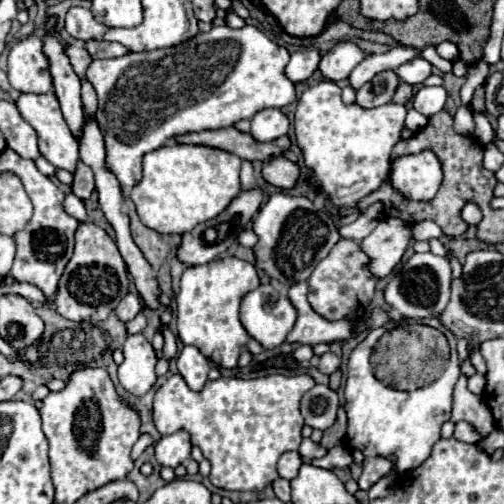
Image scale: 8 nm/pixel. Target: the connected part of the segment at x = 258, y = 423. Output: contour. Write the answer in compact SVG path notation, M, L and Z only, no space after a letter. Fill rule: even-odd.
M173 374L173 376L157 390L157 394L155 394L153 420L155 420L157 430L159 430L163 436L165 436L165 434L175 434L179 428L183 428L183 430L187 430L187 432L191 434L193 446L199 446L199 448L203 450L203 456L211 462L211 476L209 476L209 480L211 480L213 486L223 488L223 490L263 490L267 484L271 484L273 480L279 478L277 468L275 468L279 456L281 456L283 452L287 452L287 450L297 450L299 444L301 444L301 440L303 440L303 438L301 438L301 428L303 428L305 422L303 422L303 416L301 416L301 412L299 412L299 402L301 402L301 396L303 396L313 384L315 384L315 382L313 382L311 376L307 376L307 374L301 374L301 376L265 376L265 378L255 378L255 380L219 378L219 380L209 380L201 392L193 392L179 374Z

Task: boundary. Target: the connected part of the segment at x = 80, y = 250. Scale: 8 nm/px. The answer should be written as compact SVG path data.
M81 222L75 232L73 258L65 266L65 272L59 280L55 310L63 318L73 322L101 322L115 310L119 300L127 294L127 286L129 280L125 272L125 262L117 250L117 244L103 228Z

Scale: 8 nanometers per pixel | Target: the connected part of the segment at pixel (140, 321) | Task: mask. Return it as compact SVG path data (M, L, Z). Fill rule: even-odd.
M141 310L141 312L133 320L131 320L131 322L127 322L127 324L125 324L125 328L127 328L127 336L141 332L141 330L145 328L146 324L147 319L143 313L143 310Z

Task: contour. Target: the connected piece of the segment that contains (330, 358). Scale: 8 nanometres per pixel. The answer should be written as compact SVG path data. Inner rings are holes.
M327 352L327 354L323 354L321 356L321 362L319 362L319 372L323 372L323 374L333 374L335 370L339 370L339 366L341 366L341 360L333 354L333 352Z

